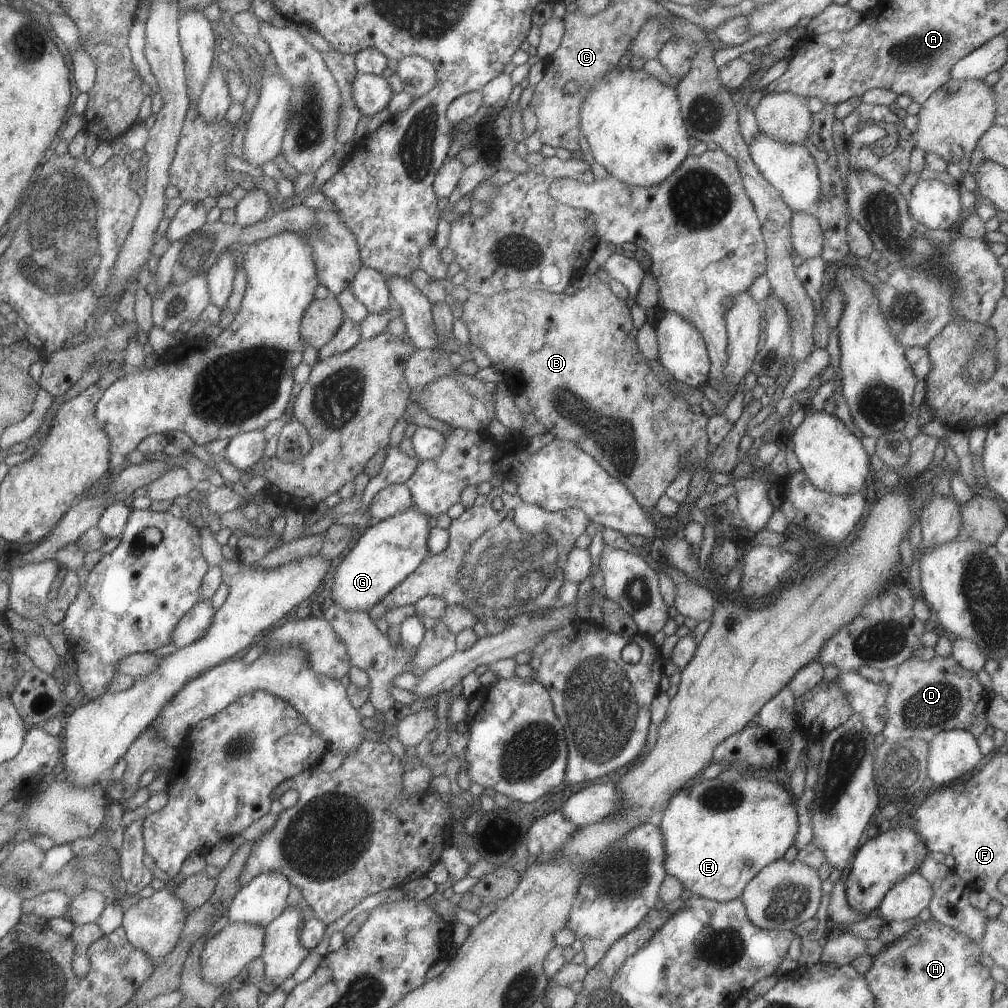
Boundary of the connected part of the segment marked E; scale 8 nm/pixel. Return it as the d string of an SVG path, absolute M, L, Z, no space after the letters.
M715 777L713 779L703 779L694 783L688 788L678 790L665 804L661 810L661 818L657 828L661 831L663 839L664 859L663 866L666 875L676 878L683 889L698 897L703 897L712 901L730 901L739 898L743 887L761 870L766 864L784 856L784 852L794 843L795 832L797 832L797 813L795 802L790 791L783 789L777 783L772 783L766 779L741 778L736 781L721 781Z

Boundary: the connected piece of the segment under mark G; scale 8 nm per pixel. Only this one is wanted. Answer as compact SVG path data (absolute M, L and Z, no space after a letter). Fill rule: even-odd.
M416 506L361 530L333 574L332 602L346 611L371 610L373 604L403 582L427 557L428 518Z

